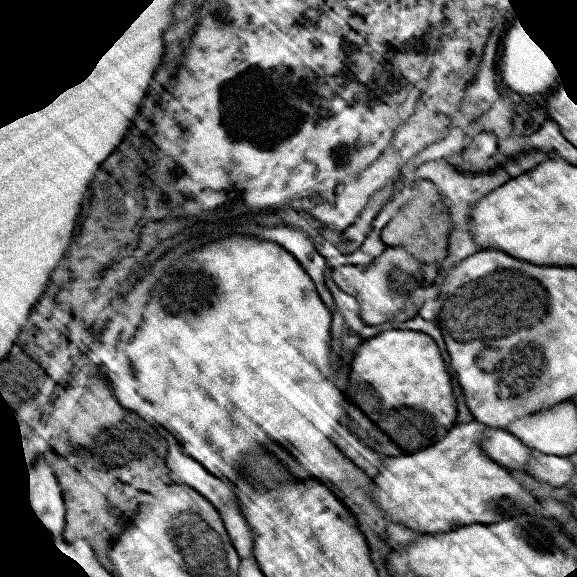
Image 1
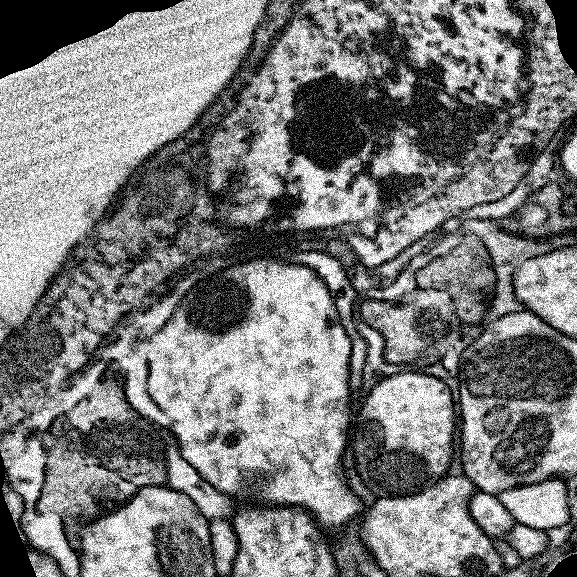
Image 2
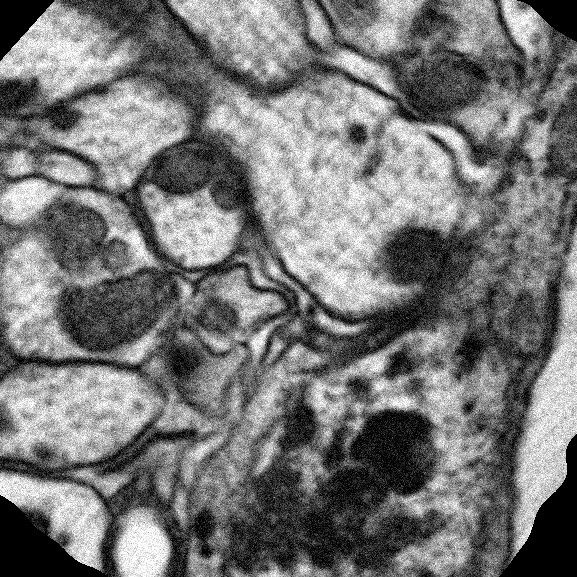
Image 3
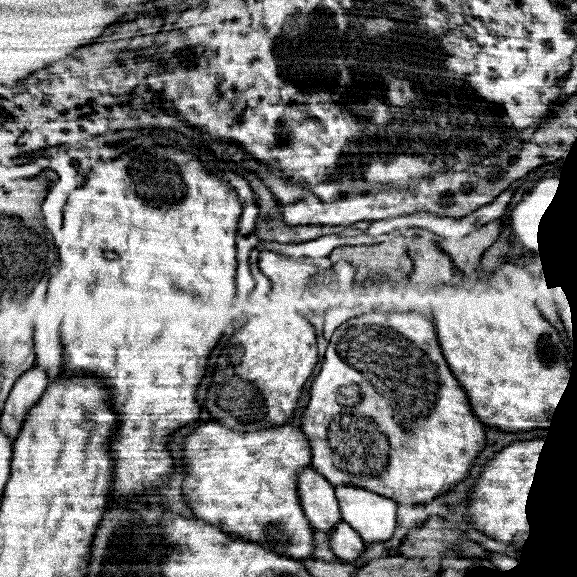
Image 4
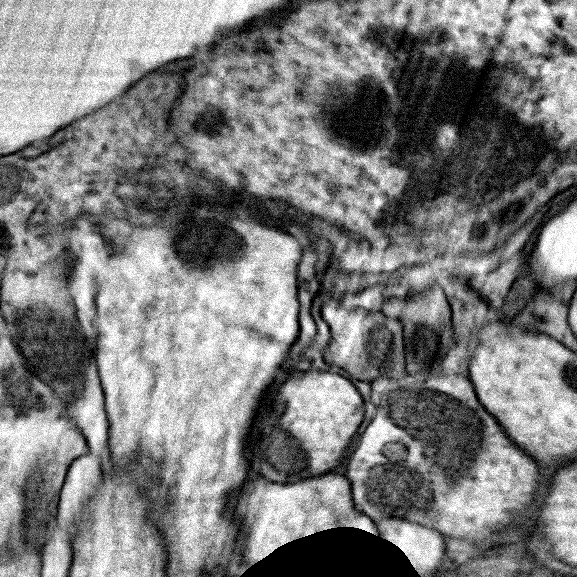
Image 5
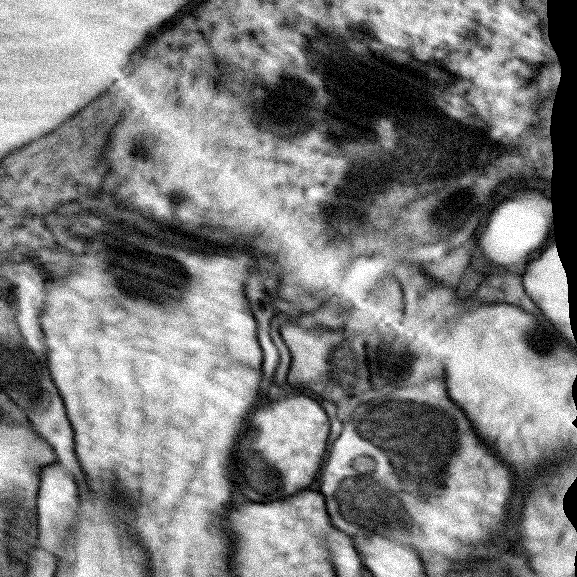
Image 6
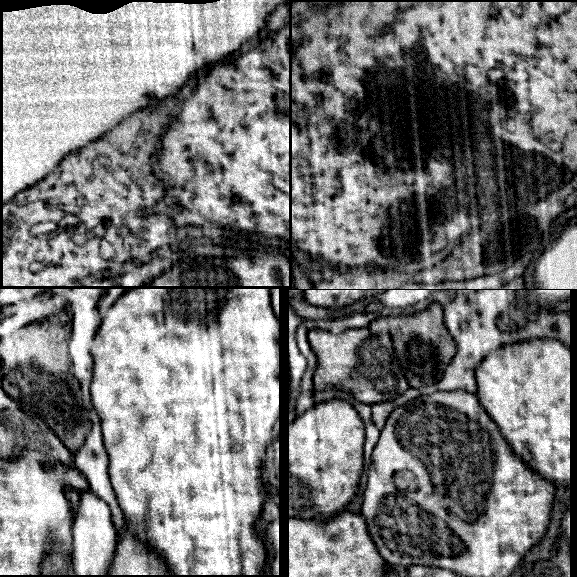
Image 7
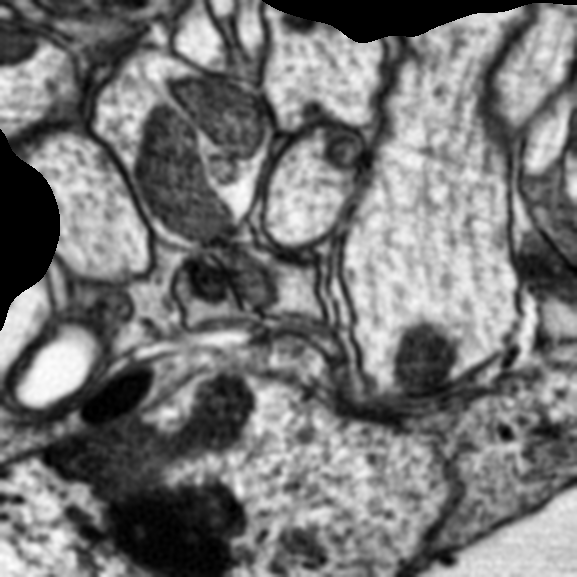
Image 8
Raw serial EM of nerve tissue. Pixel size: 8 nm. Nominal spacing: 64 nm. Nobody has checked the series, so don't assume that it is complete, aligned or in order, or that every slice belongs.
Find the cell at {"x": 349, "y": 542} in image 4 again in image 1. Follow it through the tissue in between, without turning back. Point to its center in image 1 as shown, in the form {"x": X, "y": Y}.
{"x": 554, "y": 471}

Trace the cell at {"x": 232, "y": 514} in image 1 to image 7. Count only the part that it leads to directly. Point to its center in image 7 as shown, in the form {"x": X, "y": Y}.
{"x": 94, "y": 538}

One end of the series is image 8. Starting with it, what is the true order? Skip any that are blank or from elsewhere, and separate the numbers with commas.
8, 7, 6, 5, 4, 3, 2, 1

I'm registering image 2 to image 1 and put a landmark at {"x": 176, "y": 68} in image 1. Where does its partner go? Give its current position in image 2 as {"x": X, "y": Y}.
{"x": 260, "y": 66}

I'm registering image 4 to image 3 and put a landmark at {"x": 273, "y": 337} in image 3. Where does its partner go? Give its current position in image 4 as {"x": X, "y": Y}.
{"x": 302, "y": 240}

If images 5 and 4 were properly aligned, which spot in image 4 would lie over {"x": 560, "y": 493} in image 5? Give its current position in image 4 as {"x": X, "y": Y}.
{"x": 503, "y": 470}

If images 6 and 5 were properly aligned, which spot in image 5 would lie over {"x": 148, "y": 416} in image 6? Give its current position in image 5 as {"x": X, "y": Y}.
{"x": 176, "y": 393}

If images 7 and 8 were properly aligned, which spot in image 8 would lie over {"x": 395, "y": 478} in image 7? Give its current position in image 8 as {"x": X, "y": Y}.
{"x": 234, "y": 174}

